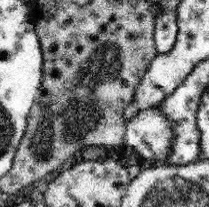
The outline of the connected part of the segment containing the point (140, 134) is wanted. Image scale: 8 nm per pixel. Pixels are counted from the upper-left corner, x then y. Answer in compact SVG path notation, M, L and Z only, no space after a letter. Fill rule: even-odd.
M149 108L137 112L126 124L124 145L137 152L137 159L169 160L174 145L178 143L175 121L161 108Z

